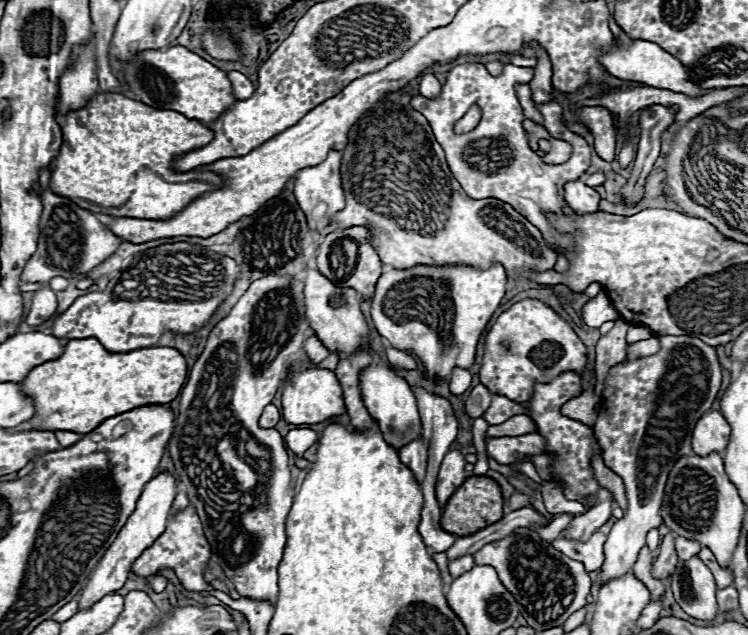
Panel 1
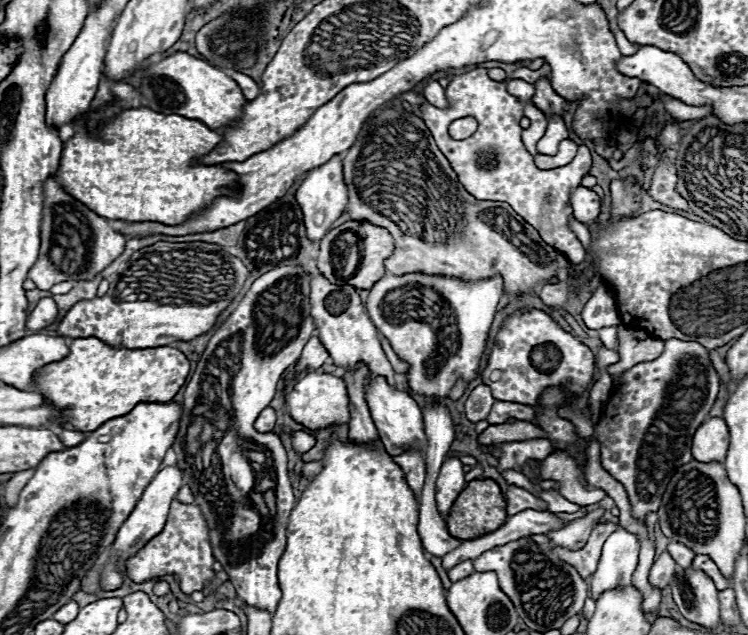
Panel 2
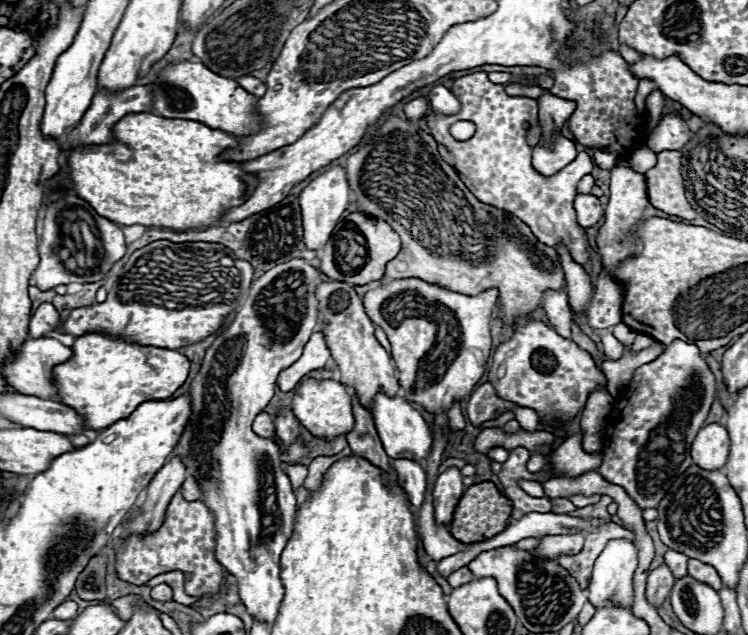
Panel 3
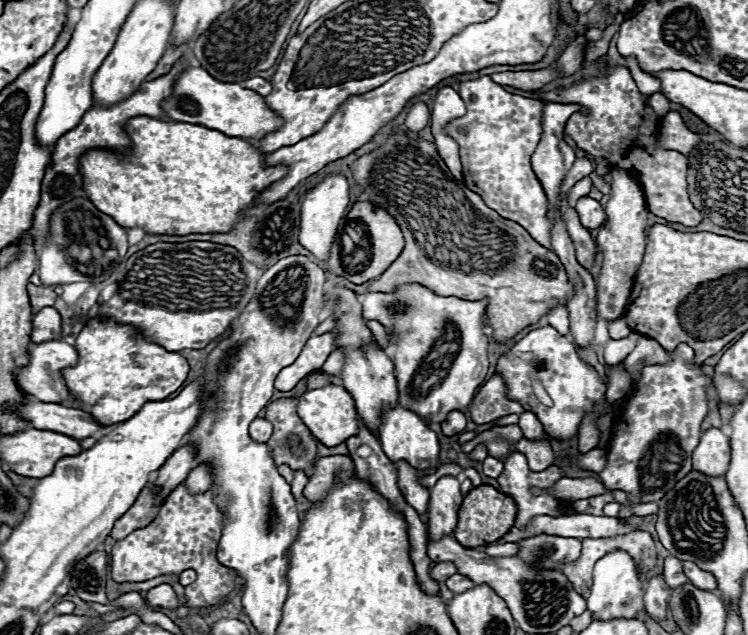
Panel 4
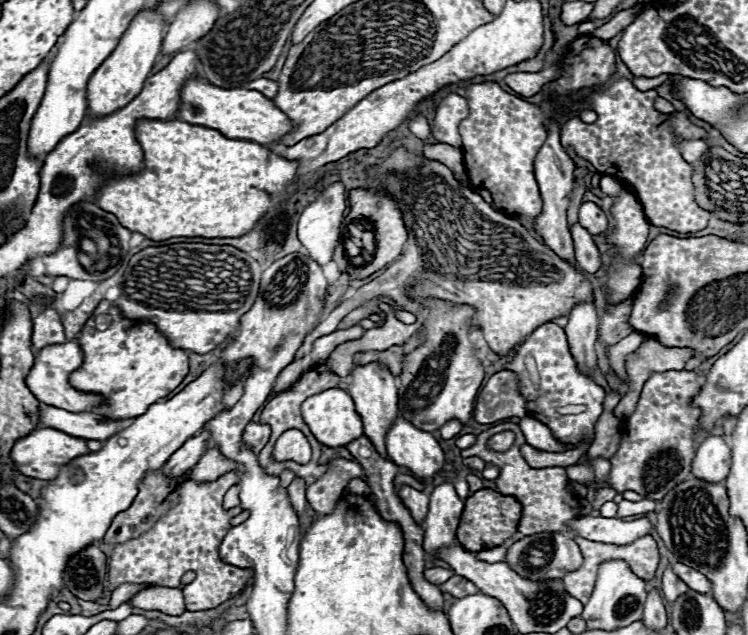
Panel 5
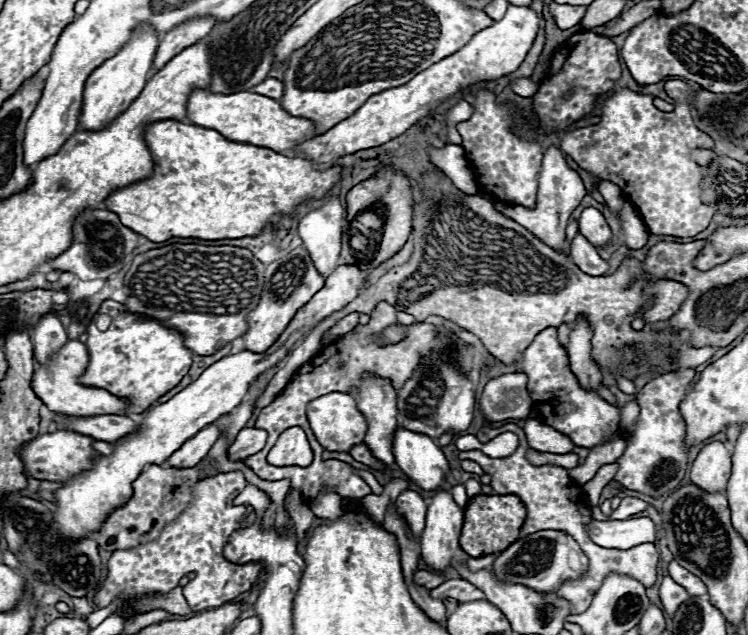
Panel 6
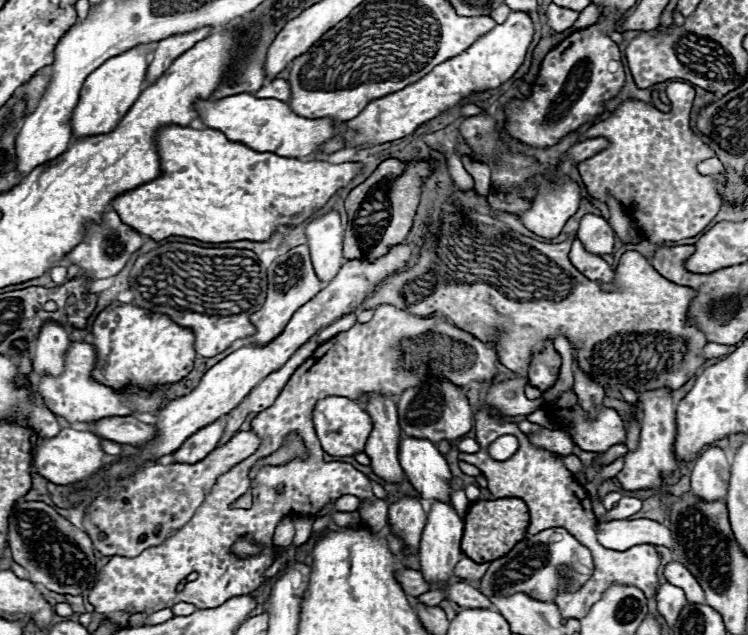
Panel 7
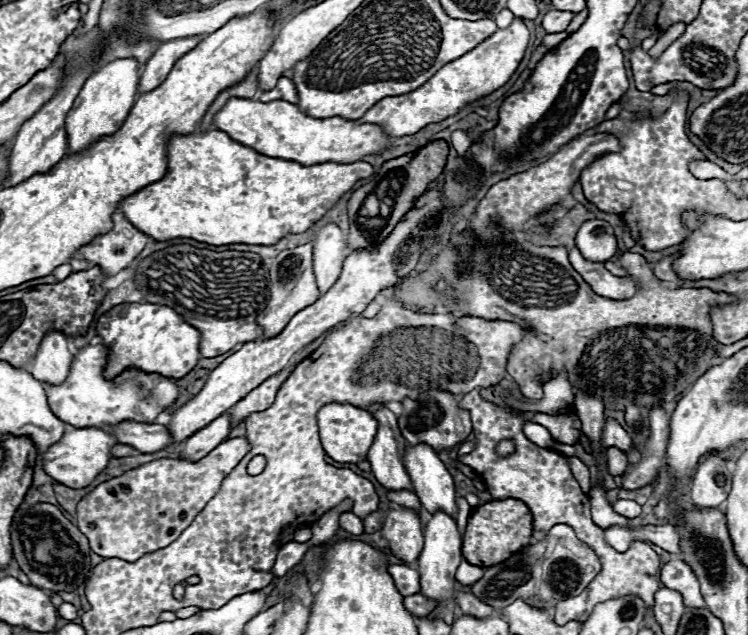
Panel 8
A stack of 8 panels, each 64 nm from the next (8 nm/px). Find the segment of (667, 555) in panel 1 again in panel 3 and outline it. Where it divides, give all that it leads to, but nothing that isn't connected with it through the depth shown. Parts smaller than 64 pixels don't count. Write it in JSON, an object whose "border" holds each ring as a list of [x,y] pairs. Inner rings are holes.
{"border":[[[662,564],[660,568],[652,570],[648,576],[648,586],[646,586],[646,600],[654,606],[654,608],[662,608],[664,600],[670,596],[670,590],[674,586],[674,578],[668,570],[666,564]]]}

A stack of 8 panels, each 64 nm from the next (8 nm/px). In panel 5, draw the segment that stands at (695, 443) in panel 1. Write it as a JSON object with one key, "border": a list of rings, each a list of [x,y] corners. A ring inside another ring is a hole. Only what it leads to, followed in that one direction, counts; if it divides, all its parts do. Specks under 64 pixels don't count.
{"border":[[[706,436],[706,440],[696,450],[694,462],[692,462],[692,474],[698,480],[710,482],[710,484],[722,484],[726,476],[730,474],[732,458],[730,448],[724,442],[722,436]]]}

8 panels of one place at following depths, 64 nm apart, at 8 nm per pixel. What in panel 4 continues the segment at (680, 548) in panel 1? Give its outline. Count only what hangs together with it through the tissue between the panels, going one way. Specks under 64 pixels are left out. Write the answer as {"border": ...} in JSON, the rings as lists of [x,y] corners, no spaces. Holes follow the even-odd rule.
{"border":[[[678,558],[664,560],[664,580],[670,590],[676,590],[678,586],[686,584],[686,576],[682,574],[682,560]]]}

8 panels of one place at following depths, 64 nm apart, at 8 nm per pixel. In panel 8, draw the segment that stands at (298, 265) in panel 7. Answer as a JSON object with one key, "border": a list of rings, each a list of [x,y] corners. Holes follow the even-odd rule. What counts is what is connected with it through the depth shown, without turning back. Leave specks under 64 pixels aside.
{"border":[[[304,244],[298,248],[290,248],[280,252],[272,264],[270,264],[270,302],[266,306],[266,310],[262,310],[262,314],[258,314],[256,322],[264,328],[264,338],[272,338],[274,334],[280,334],[286,326],[286,322],[290,322],[290,318],[300,312],[302,308],[314,304],[318,300],[318,286],[314,280],[314,272],[312,272],[312,244]]]}

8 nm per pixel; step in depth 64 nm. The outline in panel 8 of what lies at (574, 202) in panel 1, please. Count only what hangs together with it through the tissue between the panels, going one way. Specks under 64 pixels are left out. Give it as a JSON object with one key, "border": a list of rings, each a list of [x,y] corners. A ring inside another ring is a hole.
{"border":[[[588,220],[582,224],[576,236],[576,246],[580,254],[590,262],[608,262],[612,256],[616,256],[616,236],[614,228],[604,220]]]}

